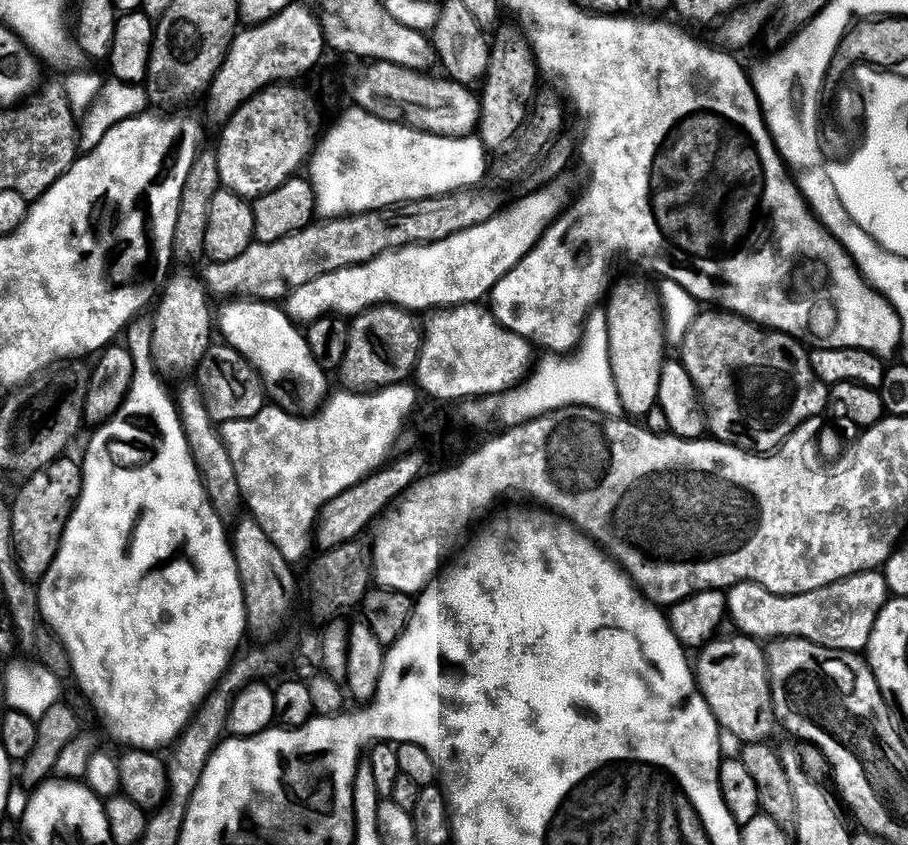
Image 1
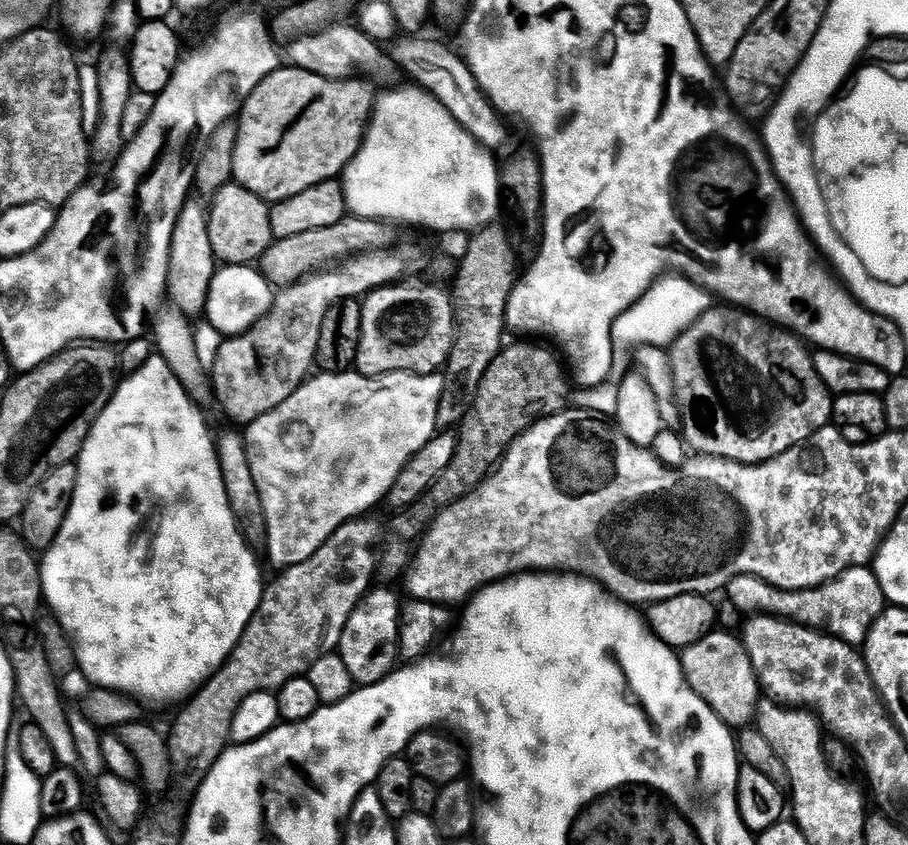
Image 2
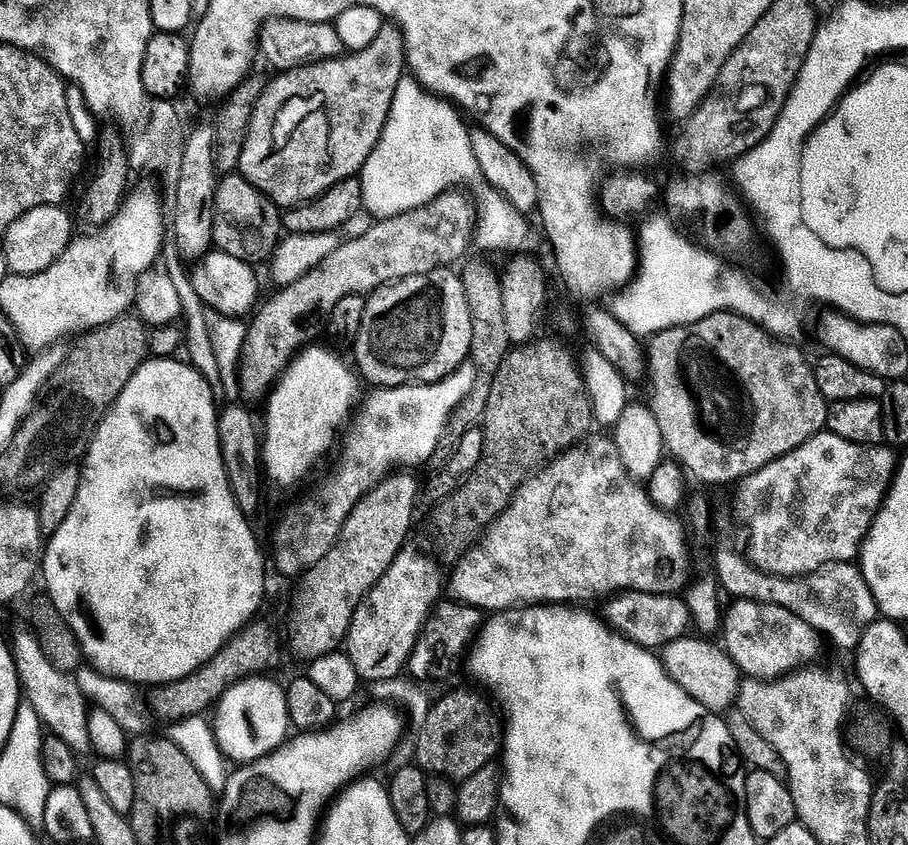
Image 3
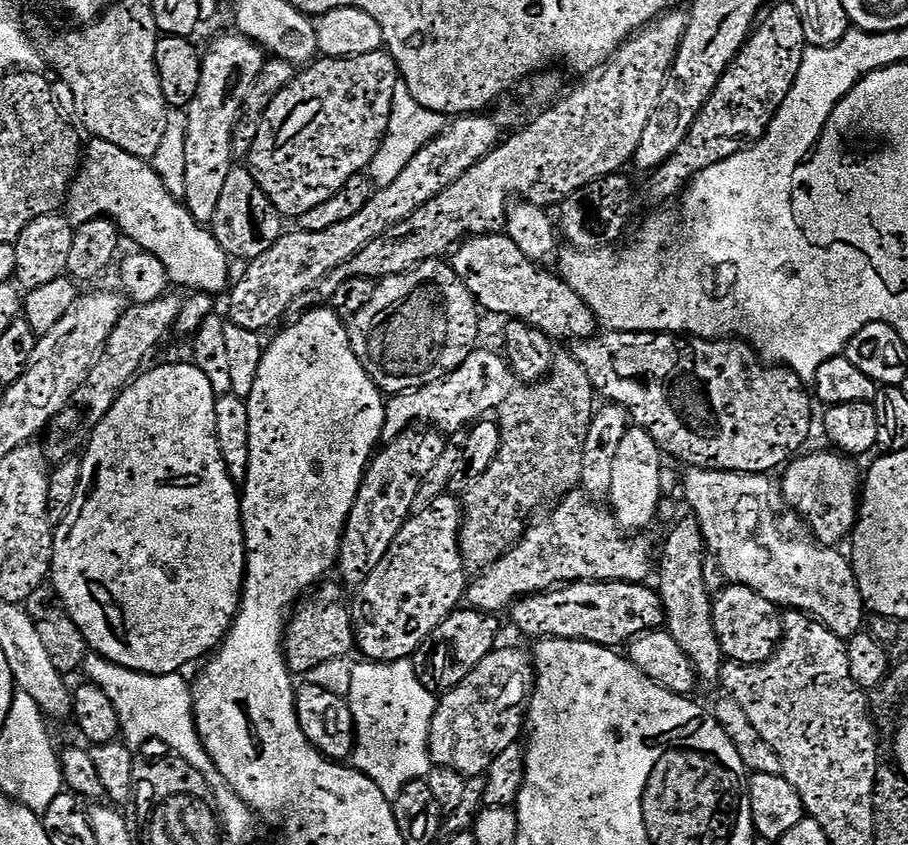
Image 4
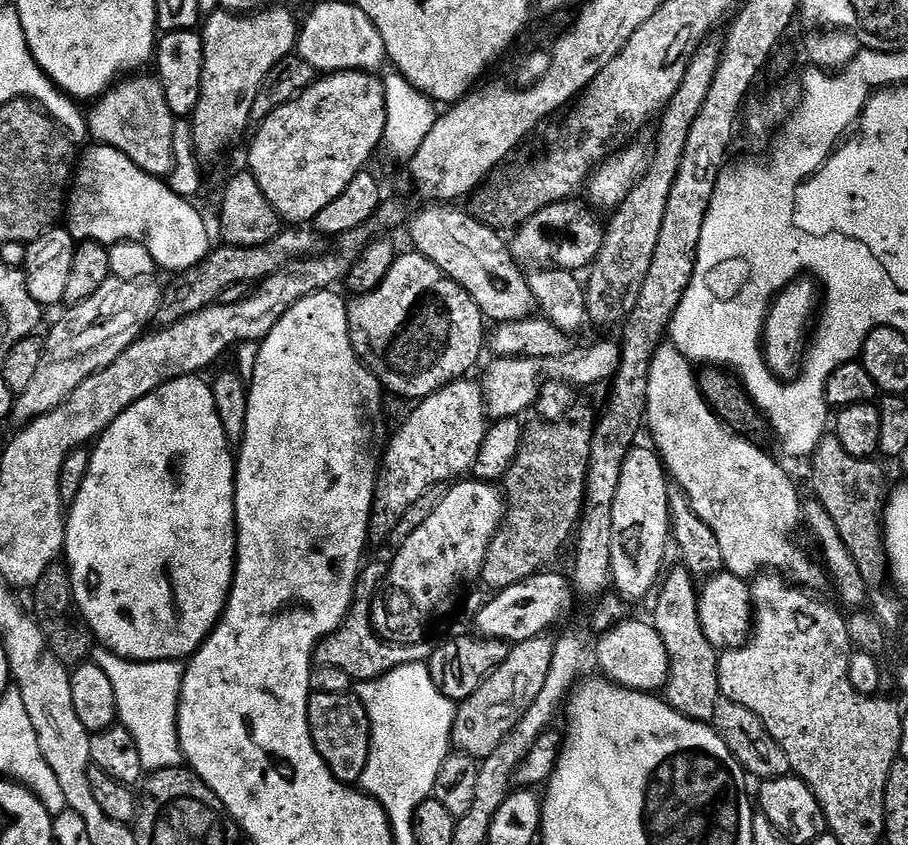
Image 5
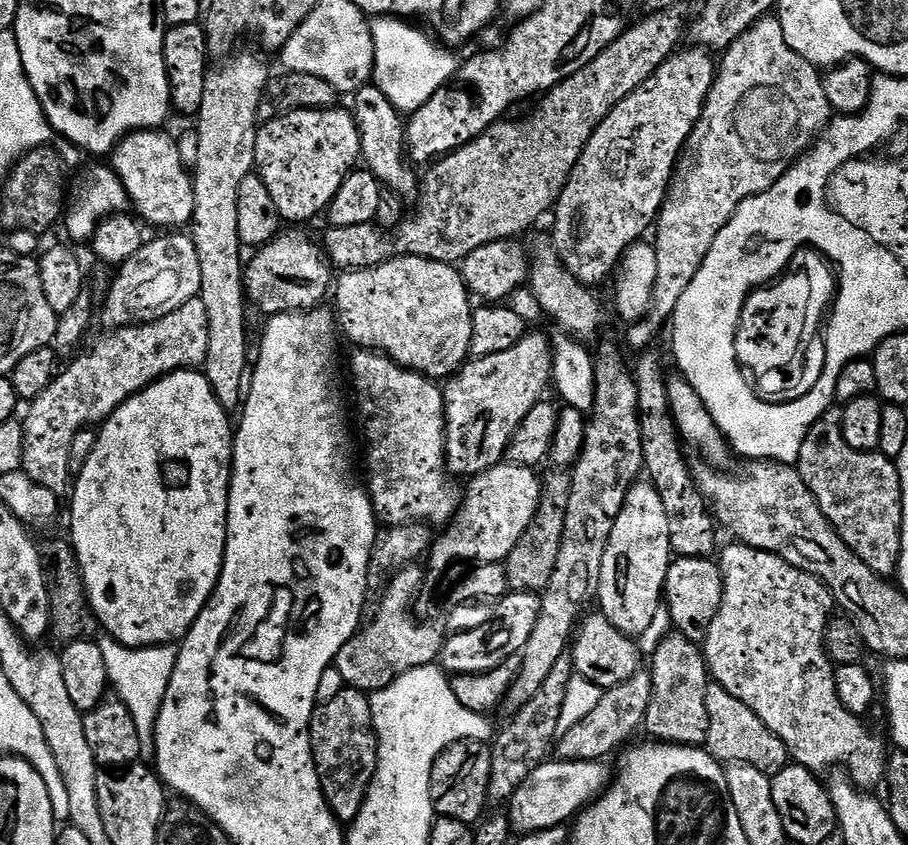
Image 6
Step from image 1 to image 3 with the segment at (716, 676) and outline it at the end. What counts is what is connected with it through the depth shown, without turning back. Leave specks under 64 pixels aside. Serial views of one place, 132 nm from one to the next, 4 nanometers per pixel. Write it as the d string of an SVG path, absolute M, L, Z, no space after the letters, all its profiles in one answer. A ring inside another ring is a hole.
M685 638L672 642L662 649L662 659L668 676L678 686L682 686L682 690L686 690L686 694L690 694L694 702L706 706L708 712L731 713L737 707L740 698L740 667L728 657L727 651L719 643L711 644L708 641L711 639L708 638L692 639Z

